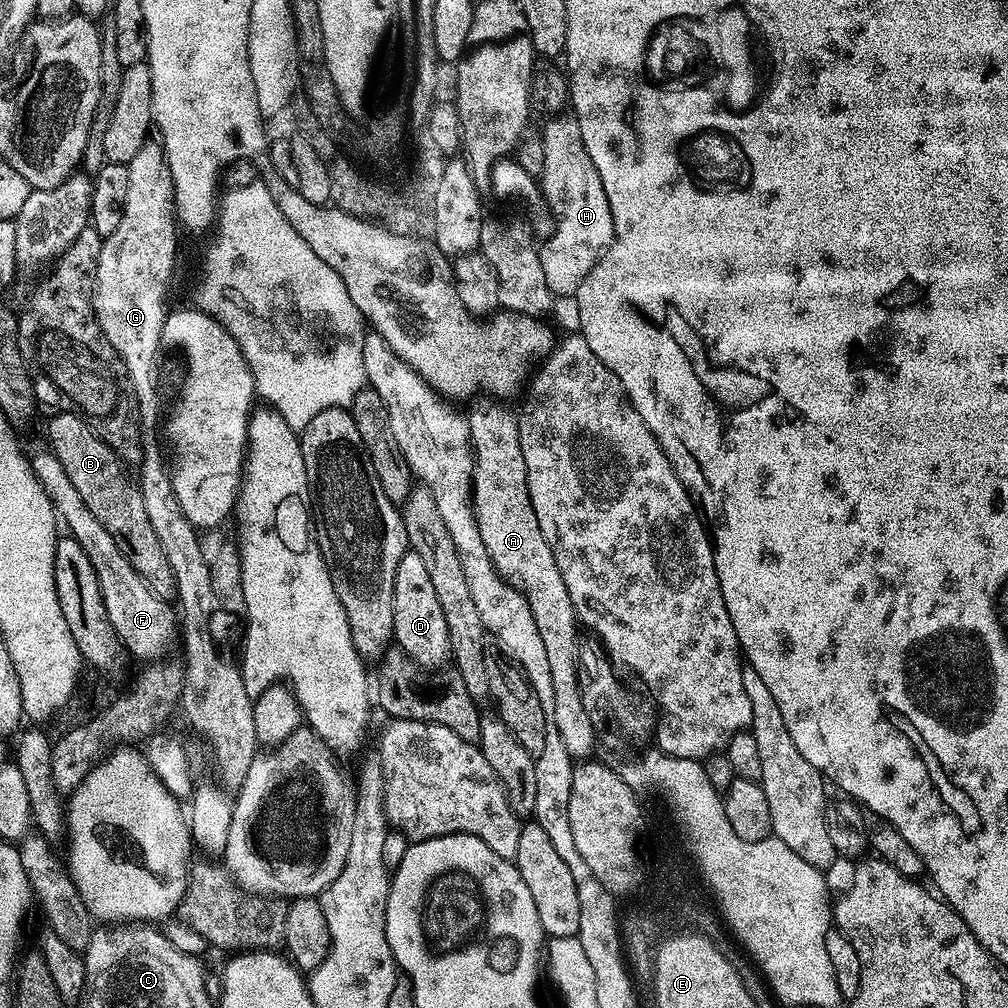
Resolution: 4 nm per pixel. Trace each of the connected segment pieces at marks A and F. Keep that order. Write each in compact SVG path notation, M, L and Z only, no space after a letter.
M488 402L485 408L476 408L472 413L467 413L468 433L472 439L472 451L474 453L474 463L472 466L472 512L476 515L476 525L479 526L482 540L488 553L492 558L493 564L500 569L505 577L514 578L521 592L528 599L530 610L534 614L534 622L538 626L538 634L542 634L542 642L546 645L546 659L550 661L550 679L554 682L554 726L558 726L558 734L562 737L562 746L566 746L566 754L572 756L573 761L584 762L589 759L588 756L598 745L598 730L590 722L590 714L586 714L586 706L582 706L582 694L580 693L580 683L578 682L578 643L576 644L576 628L578 629L578 617L576 611L572 608L570 594L566 594L566 582L562 582L562 574L558 574L558 566L554 562L554 554L542 534L542 526L538 526L538 514L534 514L534 506L530 502L530 490L528 489L528 479L526 478L526 458L522 458L522 442L520 441L520 426L515 415L512 416L504 408L499 408L499 403Z
M51 454L45 456L31 457L32 470L39 478L40 484L46 490L46 494L52 500L52 506L56 510L56 515L62 521L67 531L86 550L86 558L90 558L90 566L94 566L94 574L98 574L98 586L102 590L102 598L106 602L106 614L110 614L110 626L118 634L118 638L123 642L127 655L137 656L143 662L160 662L172 647L178 644L178 612L169 601L158 598L150 586L126 562L122 550L118 550L118 545L114 543L114 538L110 538L110 533L106 531L106 526L90 514L90 509L86 507L86 502L82 502L82 497L78 490L74 490L74 482L66 478L66 470L62 470L62 462Z

